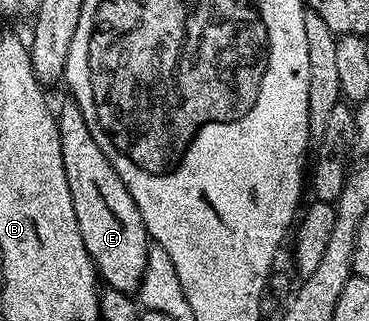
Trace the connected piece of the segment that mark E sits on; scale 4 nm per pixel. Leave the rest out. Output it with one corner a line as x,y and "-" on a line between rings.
66,99
61,106
56,106
55,116
63,151
63,171
67,175
67,187
71,187
71,203
75,203
75,219
79,223
79,235
83,235
83,247
87,247
98,278
108,288
136,294
151,244
143,215
139,215
139,207
135,207
135,199
131,199
131,191
127,191
119,171
111,167
111,159
103,155
103,147
95,143
95,135
91,135
77,102

